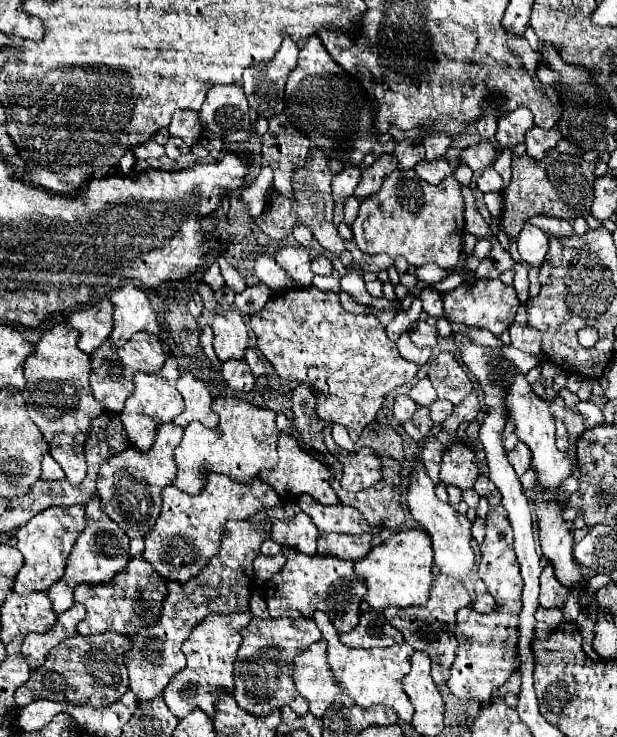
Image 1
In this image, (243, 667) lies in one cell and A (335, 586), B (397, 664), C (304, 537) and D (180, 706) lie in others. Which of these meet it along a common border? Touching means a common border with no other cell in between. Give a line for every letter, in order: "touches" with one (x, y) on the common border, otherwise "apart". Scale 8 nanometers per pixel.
A: touches (291, 618)
B: touches (317, 627)
C: apart
D: touches (237, 654)

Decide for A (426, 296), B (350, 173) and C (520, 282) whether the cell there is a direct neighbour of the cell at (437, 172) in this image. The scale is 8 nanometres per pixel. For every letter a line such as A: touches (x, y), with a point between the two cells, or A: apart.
A: apart
B: apart
C: apart

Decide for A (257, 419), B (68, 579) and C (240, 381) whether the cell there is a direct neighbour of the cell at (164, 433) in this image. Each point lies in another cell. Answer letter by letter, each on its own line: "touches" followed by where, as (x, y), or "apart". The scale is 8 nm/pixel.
A: touches (174, 457)
B: touches (103, 511)
C: apart

